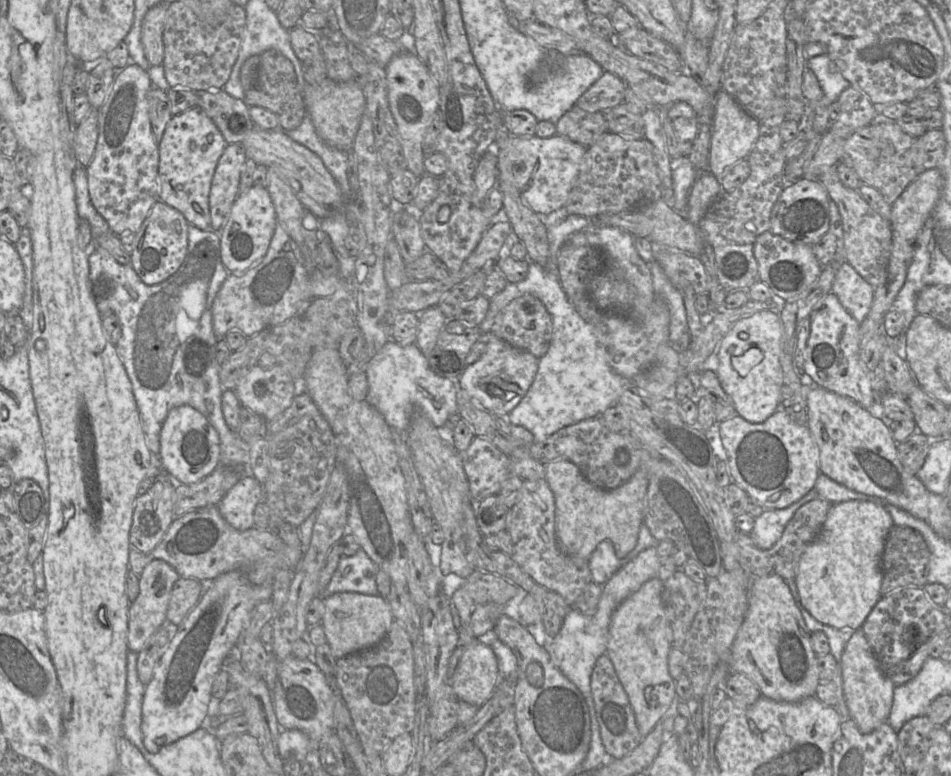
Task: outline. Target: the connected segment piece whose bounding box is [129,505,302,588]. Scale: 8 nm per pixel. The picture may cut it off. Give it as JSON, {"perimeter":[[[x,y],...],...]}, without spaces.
{"perimeter":[[[210,505],[175,517],[162,540],[150,553],[131,546],[129,569],[139,576],[150,561],[161,559],[169,563],[180,577],[194,578],[202,583],[209,583],[225,572],[240,571],[252,584],[272,581],[273,588],[276,572],[282,569],[294,571],[301,558],[269,530],[255,526],[244,531],[233,528],[221,516],[218,506]]]}

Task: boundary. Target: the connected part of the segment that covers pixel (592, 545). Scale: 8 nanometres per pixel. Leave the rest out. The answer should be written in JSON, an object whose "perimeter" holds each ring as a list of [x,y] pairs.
{"perimeter":[[[568,459],[545,465],[545,479],[555,498],[555,534],[559,547],[570,556],[586,561],[603,540],[612,542],[618,558],[624,558],[638,541],[648,488],[648,472],[639,469],[628,481],[613,490],[603,490],[588,482]]]}

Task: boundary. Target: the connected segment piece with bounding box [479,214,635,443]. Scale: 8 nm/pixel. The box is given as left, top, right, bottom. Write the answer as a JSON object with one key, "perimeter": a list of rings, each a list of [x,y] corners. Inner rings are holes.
{"perimeter":[[[569,214],[560,224],[548,228],[548,240],[550,247],[550,262],[547,266],[529,261],[529,269],[526,278],[520,282],[509,282],[506,287],[493,298],[490,299],[489,309],[485,319],[479,325],[483,335],[491,333],[491,326],[495,316],[513,299],[524,294],[531,294],[539,298],[545,305],[547,311],[551,315],[553,321],[553,335],[548,351],[539,358],[538,370],[534,381],[528,389],[522,400],[509,412],[512,425],[523,426],[529,430],[534,436],[534,442],[542,442],[558,430],[578,423],[582,420],[598,417],[608,407],[612,407],[620,397],[620,395],[633,384],[633,380],[625,378],[617,374],[609,364],[609,355],[604,345],[600,343],[598,337],[594,333],[594,328],[586,322],[573,304],[569,300],[560,282],[558,270],[559,251],[567,240],[567,238],[575,232],[581,230],[594,230],[595,226],[600,226],[595,222],[597,217],[586,217],[577,214]]]}

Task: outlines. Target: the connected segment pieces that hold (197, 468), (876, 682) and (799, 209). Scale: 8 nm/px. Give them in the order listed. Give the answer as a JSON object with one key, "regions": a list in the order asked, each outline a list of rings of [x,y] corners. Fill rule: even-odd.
{"regions":[[[[189,405],[171,409],[160,432],[159,458],[165,473],[177,484],[196,483],[210,475],[219,465],[218,432],[199,411]]],[[[862,629],[856,630],[845,645],[841,658],[841,668],[844,697],[849,716],[861,733],[871,733],[888,719],[895,684],[881,670]]],[[[802,177],[788,183],[773,207],[770,231],[793,243],[814,245],[829,232],[830,200],[826,187],[818,179]]]]}

